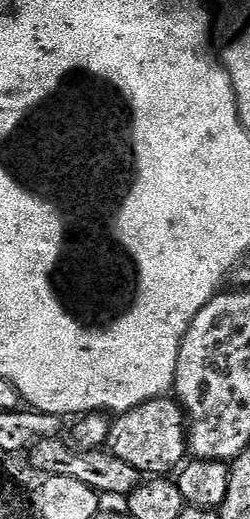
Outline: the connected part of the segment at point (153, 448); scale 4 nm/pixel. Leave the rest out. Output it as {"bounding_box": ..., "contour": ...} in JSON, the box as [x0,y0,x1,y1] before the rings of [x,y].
{"bounding_box":[107,396,187,475],"contour":[[[162,396],[155,402],[148,403],[136,410],[130,410],[128,414],[120,415],[111,425],[107,450],[123,464],[129,464],[131,468],[137,470],[138,475],[172,475],[187,458],[187,423],[180,405],[172,397]]]}

